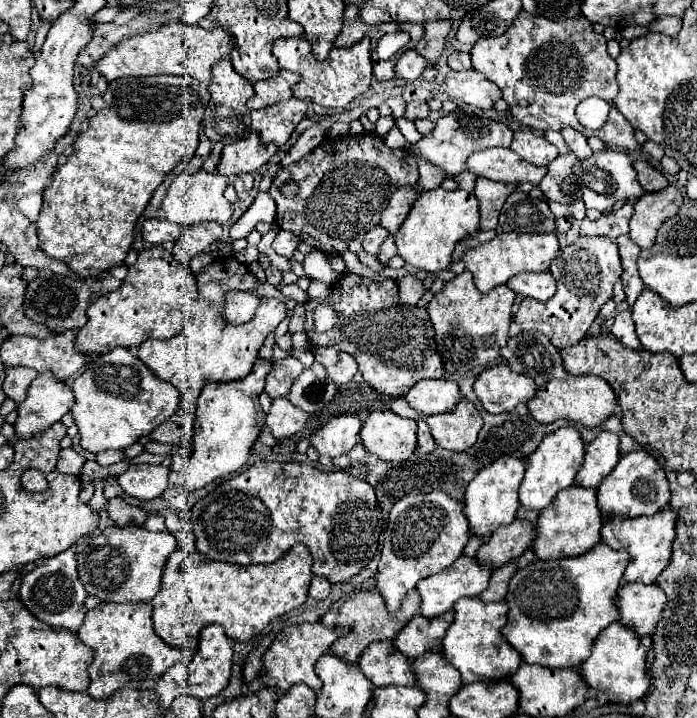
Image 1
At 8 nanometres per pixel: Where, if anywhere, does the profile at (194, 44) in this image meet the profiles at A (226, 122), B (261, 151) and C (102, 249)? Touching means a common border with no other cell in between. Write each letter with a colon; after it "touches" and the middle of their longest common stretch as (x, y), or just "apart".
A: touches (215, 64)
B: apart
C: touches (156, 75)

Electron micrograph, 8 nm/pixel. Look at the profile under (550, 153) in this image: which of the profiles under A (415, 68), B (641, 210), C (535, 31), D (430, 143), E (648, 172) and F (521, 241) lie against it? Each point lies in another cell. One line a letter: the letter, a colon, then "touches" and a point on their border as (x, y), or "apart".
A: apart
B: apart
C: touches (532, 129)
D: touches (511, 140)
E: apart
F: apart

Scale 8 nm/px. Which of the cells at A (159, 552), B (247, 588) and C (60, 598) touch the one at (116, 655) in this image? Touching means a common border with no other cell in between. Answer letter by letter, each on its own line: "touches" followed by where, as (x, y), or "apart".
A: touches (126, 602)
B: touches (154, 629)
C: touches (83, 620)

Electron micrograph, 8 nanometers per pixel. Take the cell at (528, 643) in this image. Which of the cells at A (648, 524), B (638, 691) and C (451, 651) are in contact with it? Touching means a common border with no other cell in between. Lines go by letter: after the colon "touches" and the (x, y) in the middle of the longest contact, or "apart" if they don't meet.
A: touches (619, 549)
B: touches (595, 640)
C: touches (505, 636)

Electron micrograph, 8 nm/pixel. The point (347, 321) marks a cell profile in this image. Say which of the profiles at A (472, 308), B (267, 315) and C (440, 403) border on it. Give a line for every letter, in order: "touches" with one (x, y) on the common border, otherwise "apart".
A: touches (435, 342)
B: apart
C: touches (422, 380)

